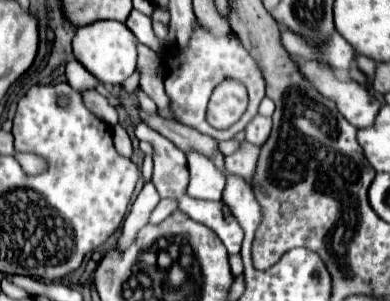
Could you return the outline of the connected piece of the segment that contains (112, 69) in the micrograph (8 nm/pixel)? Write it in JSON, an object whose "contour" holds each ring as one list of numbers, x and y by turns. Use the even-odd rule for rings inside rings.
{"contour":[[99,20,83,28,77,28,73,38,75,58,103,84,121,84,135,72,135,64,137,64,135,46,137,46,137,38,131,34,131,30,125,24,117,20]]}

